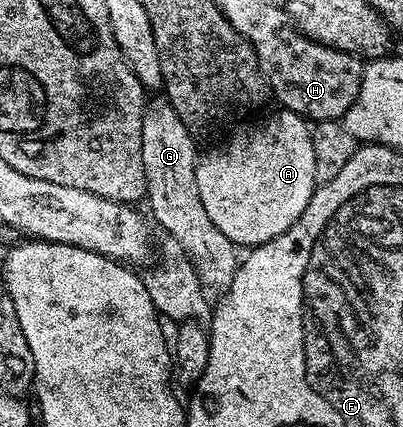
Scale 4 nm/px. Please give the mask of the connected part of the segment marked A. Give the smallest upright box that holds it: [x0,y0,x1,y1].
[196,110,318,246]

